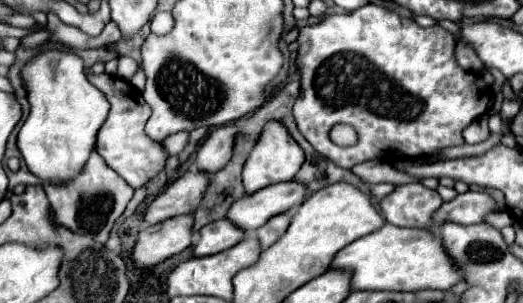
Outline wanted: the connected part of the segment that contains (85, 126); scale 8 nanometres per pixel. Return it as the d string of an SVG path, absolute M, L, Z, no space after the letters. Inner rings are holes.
M64 48L46 50L40 56L32 58L24 66L22 78L24 78L24 86L28 90L28 102L32 106L30 116L26 118L24 126L18 132L18 148L22 152L22 158L28 166L28 170L34 176L38 176L42 182L66 184L68 180L78 176L78 172L82 172L86 160L96 150L98 128L104 124L104 120L108 116L108 100L106 100L106 96L102 96L102 92L98 92L98 88L94 88L88 82L86 74L84 74L82 58Z

